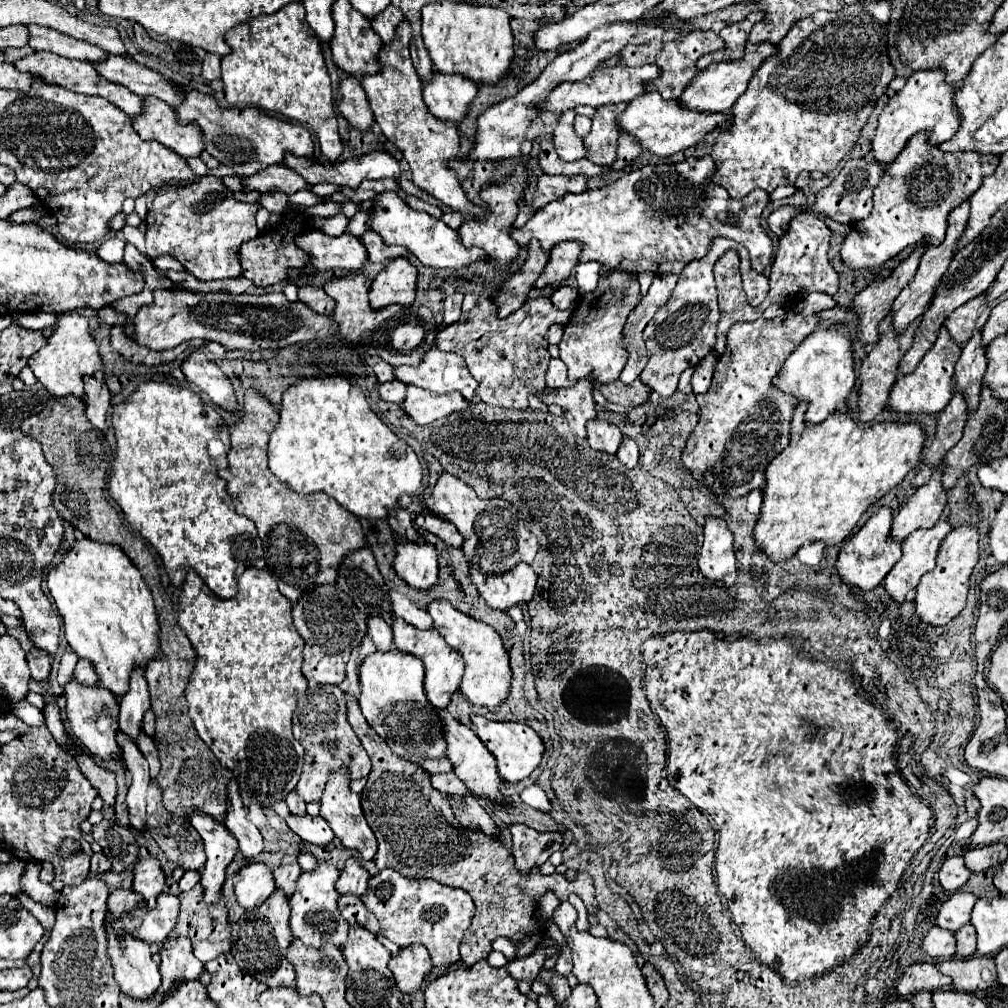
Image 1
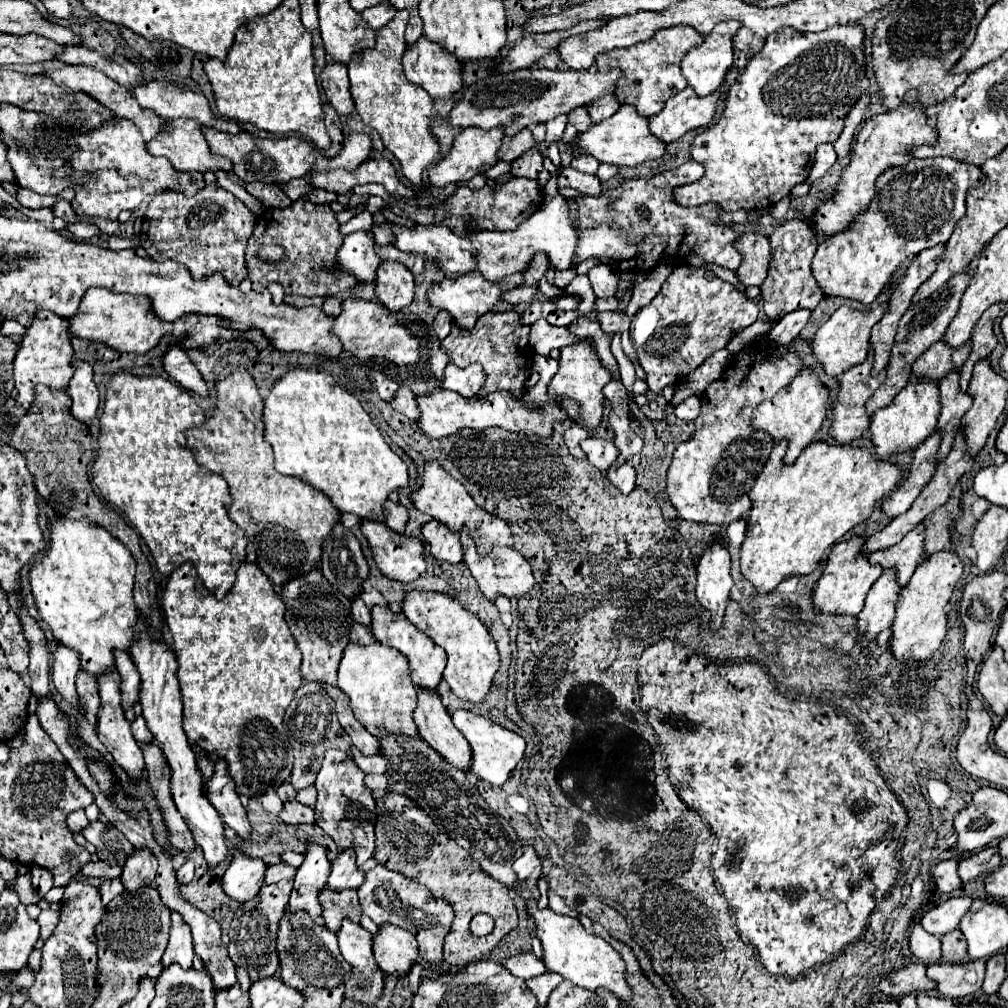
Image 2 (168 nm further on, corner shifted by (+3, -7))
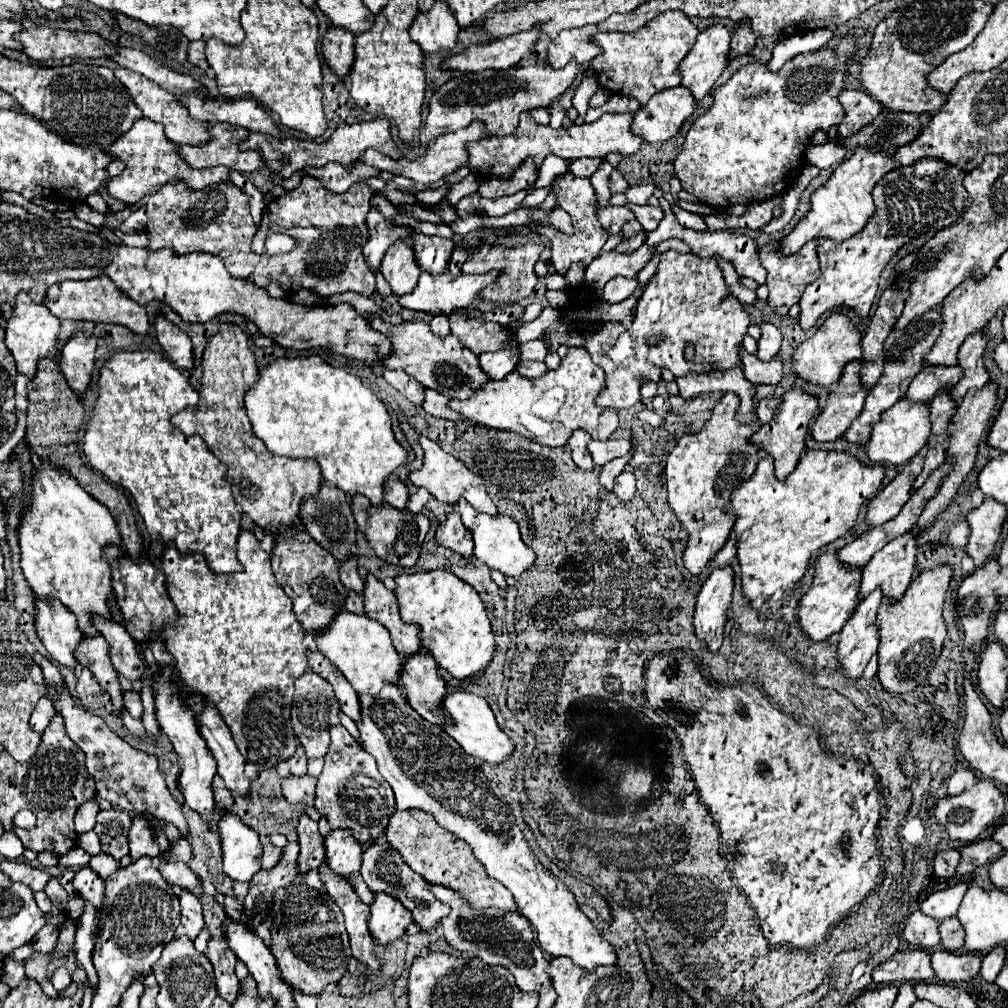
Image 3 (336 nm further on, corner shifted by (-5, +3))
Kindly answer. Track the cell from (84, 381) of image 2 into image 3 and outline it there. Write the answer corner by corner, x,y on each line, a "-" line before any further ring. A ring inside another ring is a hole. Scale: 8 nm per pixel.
88,332
74,334
62,348
62,360
58,368
66,376
68,384
74,388
78,396
84,396
90,388
92,370
94,370
94,352
96,352
96,338

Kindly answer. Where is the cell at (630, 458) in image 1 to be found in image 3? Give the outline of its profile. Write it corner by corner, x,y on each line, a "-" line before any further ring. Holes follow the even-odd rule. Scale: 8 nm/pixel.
634,470
620,472
620,476
616,476
616,480
614,480
614,490
612,492
620,500
628,502
636,494
636,476
634,476

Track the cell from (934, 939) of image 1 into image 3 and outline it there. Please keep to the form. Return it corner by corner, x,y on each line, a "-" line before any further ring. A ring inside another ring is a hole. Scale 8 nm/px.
916,910
904,926
904,938
922,950
934,950
940,946
940,932
938,932
940,922
922,914
920,910

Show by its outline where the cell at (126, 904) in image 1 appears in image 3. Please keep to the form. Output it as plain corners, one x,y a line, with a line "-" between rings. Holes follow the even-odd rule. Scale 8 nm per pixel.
100,852
100,854
92,856
90,868
96,870
96,874
100,874
104,880
108,880
116,870
120,870
120,862
116,858
108,856
106,852

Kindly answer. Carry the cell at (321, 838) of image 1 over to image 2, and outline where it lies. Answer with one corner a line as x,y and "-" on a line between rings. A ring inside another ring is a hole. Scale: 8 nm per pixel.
284,802
282,812
278,814
286,824
314,824
314,810
300,802

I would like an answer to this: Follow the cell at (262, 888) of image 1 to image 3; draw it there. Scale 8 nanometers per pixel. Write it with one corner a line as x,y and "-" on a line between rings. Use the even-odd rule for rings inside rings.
226,814
218,822
218,834
222,838
224,874
238,882
250,882
262,870
262,844
258,834
232,814

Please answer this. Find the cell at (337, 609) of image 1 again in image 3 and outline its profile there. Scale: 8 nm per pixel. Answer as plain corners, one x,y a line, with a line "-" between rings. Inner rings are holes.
298,532
292,538
284,536
276,540
276,546
272,550
272,562
280,562
274,564
274,576
292,598
294,614
306,634
322,634
336,620
348,598
348,590
338,576
340,564
336,562
336,558
330,552
324,552
324,548
320,548
320,544
316,544
316,540
312,540
308,532

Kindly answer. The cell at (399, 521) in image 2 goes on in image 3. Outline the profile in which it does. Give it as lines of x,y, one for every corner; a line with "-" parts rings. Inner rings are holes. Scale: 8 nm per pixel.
390,476
390,478
386,480
386,484
384,484
384,500
386,500
390,506
394,506
394,508
404,510
408,498
410,498
410,494
408,494
406,484
404,484
400,478

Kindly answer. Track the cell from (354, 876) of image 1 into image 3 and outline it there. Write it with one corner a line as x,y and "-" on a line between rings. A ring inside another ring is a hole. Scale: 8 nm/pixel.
332,830
326,836
326,862
332,872
346,878
362,868
362,846
350,830

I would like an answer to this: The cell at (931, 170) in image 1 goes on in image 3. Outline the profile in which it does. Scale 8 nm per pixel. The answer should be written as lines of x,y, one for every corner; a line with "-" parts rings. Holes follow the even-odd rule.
926,156
910,166
900,166
888,172
874,186
876,212
872,220
850,240
834,242
820,240
818,258
822,276
814,280
800,298
800,326
808,330
830,308
850,306
858,316
868,316
878,292
878,278
892,256
910,240
930,232
948,228
962,212
968,192
962,184
964,172
940,158

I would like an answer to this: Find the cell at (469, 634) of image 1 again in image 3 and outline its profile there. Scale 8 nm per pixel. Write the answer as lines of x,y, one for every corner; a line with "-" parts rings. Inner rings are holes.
432,570
432,572
416,572
416,574
400,574
396,576
398,588
396,598
400,604
400,614
406,622
414,622
422,628
422,644
428,648
438,662
440,668
450,672
458,680
468,680
472,676
484,674
484,670
490,666
494,654
496,654
496,640
492,634
492,626
488,620
488,614
484,610
484,604
478,596
478,592
462,582
458,576
444,572
444,570

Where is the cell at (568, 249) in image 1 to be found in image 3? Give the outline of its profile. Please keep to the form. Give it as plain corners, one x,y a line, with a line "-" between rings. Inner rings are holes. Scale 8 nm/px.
480,244
476,248
474,254
468,256
468,260
462,266
462,272
472,272
472,274
482,274
488,272
492,268
500,270
500,278
496,282
492,282
490,286
484,288
482,296
486,302
498,302
498,304
516,304
522,298
528,298
538,282
538,276
534,272
534,264
538,262
540,254
542,254
544,246
542,244
524,244
524,246
514,246
514,248
506,248
506,246
490,246
490,244

